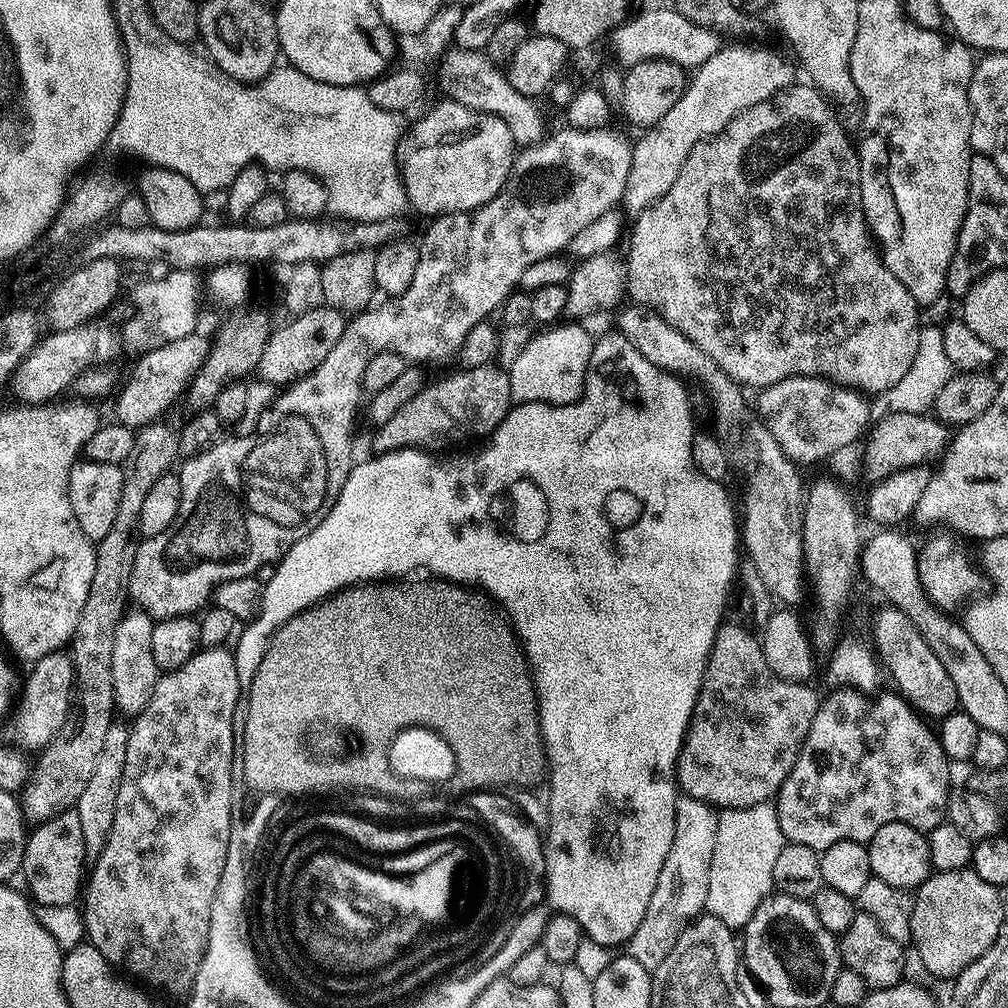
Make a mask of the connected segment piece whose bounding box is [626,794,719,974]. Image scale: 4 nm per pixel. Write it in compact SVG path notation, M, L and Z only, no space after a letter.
M677 795L674 842L670 846L670 854L666 856L666 866L662 866L662 874L658 874L658 886L654 886L650 906L646 908L646 914L638 930L626 945L627 955L637 960L641 968L650 974L655 973L656 968L662 966L662 962L666 962L666 954L674 950L685 928L705 911L718 824L717 809L711 804L693 796Z

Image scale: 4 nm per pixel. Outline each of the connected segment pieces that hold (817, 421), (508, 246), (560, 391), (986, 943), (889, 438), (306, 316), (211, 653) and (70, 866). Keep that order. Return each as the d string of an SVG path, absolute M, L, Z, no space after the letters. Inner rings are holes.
M791 376L759 389L757 396L759 419L768 425L774 442L800 466L827 461L842 446L857 443L869 427L867 399L856 389L833 384L823 376Z
M571 126L565 127L565 129L565 132L556 132L552 137L549 135L547 138L540 140L539 143L533 143L531 147L525 147L513 159L512 169L502 186L502 190L497 196L490 198L490 202L486 202L480 208L475 208L472 212L451 212L445 216L437 216L429 223L432 225L425 230L424 241L419 241L418 244L420 257L418 258L418 270L414 270L416 288L405 290L404 293L407 296L424 296L424 300L428 300L428 296L432 296L432 300L436 300L436 304L452 304L452 308L460 308L460 312L452 312L452 316L476 316L476 312L484 312L487 317L491 317L495 313L495 308L497 311L503 305L505 298L511 292L517 291L522 274L530 266L547 256L563 253L571 245L572 239L578 234L582 234L582 230L586 230L586 226L590 226L590 222L594 222L602 214L613 211L623 201L626 178L630 174L632 166L633 141L631 139L627 140L624 136L615 136L612 130L608 128L599 128L589 132L583 132Z
M561 323L559 326L549 327L547 330L540 330L540 333L517 354L512 360L512 368L507 369L510 390L513 401L521 404L538 402L539 404L574 404L584 394L584 379L588 373L588 363L592 357L594 347L594 336L591 336L584 328L579 328L579 323Z
M971 870L962 872L933 871L915 889L912 902L912 938L916 952L932 976L955 978L978 957L994 947L992 936L1000 932L1001 889L982 882Z
M892 412L886 416L888 417L880 421L876 429L874 426L866 436L868 444L866 443L863 451L863 475L867 478L869 476L869 481L884 480L898 470L923 465L923 460L928 460L931 456L939 457L950 443L949 425L940 423L931 415Z
M327 306L303 312L301 316L292 316L289 321L289 324L284 324L281 328L279 325L273 331L272 337L266 342L266 350L262 350L258 376L273 386L294 384L322 366L326 354L338 346L346 327L345 313Z
M201 647L193 654L190 662L178 666L172 672L164 672L154 686L154 694L150 702L131 721L126 746L126 770L122 770L122 782L118 786L118 802L114 810L114 826L110 826L110 838L102 850L102 854L91 865L90 875L86 880L86 891L82 896L84 929L87 943L90 943L108 959L113 969L125 968L129 977L137 981L145 980L147 987L161 988L172 996L187 997L192 991L198 970L202 966L204 951L208 949L210 934L210 910L217 907L216 895L218 882L222 882L222 874L229 856L230 830L234 827L232 816L232 759L238 754L238 741L234 738L234 725L238 722L236 707L242 698L242 689L238 682L238 666L236 657L228 648Z
M76 811L58 814L43 824L35 825L28 832L28 844L24 847L23 876L28 883L27 891L37 905L66 907L77 903L86 880L86 842L82 840L82 825L78 822Z

